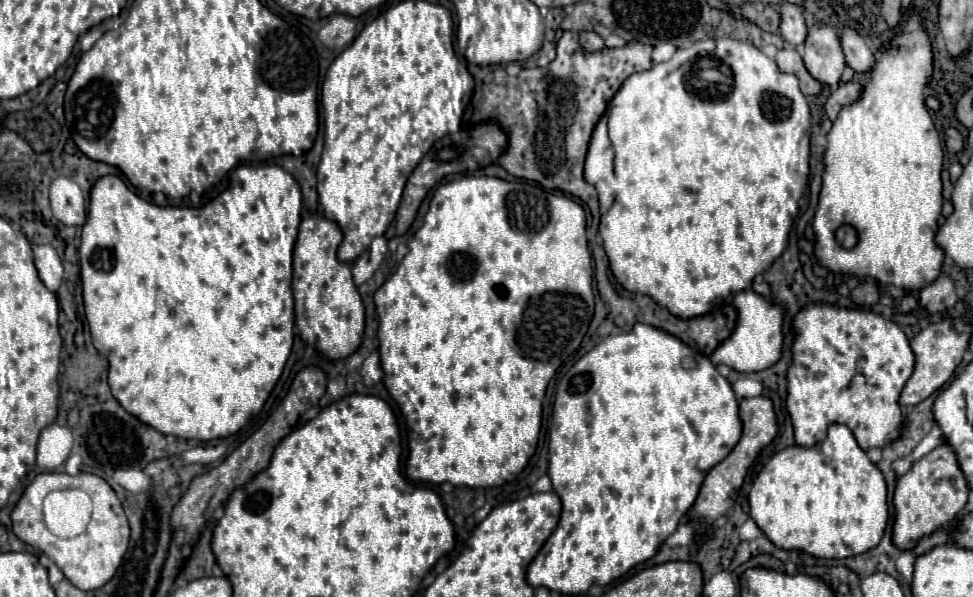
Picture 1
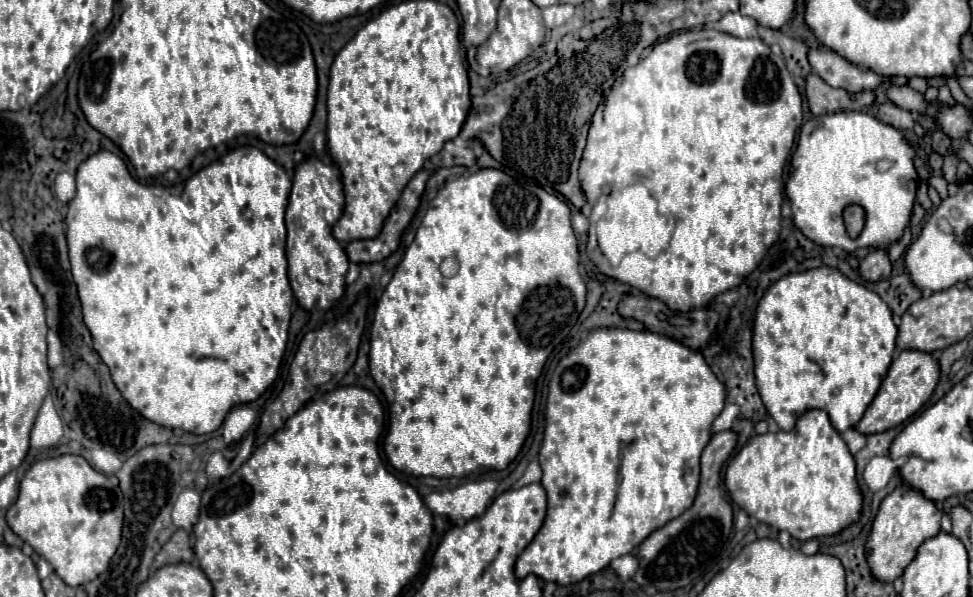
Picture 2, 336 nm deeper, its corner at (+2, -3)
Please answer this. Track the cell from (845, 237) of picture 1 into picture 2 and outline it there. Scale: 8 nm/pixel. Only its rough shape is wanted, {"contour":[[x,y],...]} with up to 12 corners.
{"contour":[[860,205],[844,209],[844,225],[850,237],[860,235],[866,215]]}

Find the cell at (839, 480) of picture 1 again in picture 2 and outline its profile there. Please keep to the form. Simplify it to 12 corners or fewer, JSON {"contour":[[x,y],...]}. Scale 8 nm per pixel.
{"contour":[[826,411],[754,435],[724,483],[800,541],[858,521],[854,457]]}

